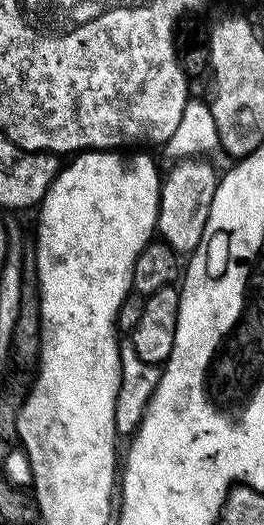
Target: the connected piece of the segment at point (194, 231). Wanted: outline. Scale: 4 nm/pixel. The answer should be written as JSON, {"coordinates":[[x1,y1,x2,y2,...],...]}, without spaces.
{"coordinates":[[184,159,182,161,174,162,170,167,171,170,166,170,165,176,162,178,161,184,159,186,159,223,157,226,158,236,162,241,165,242,166,245,173,250,173,252,180,255,190,255,194,253,197,246,201,243,201,235,205,235,205,223,209,223,209,207,213,207,213,195,217,191,217,187,219,186,219,177,217,176,217,172,215,173,215,169,210,165,210,160,207,159]]}

